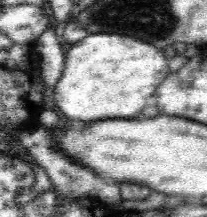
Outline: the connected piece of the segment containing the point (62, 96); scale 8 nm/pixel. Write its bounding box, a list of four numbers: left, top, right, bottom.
[54,34,168,123]

